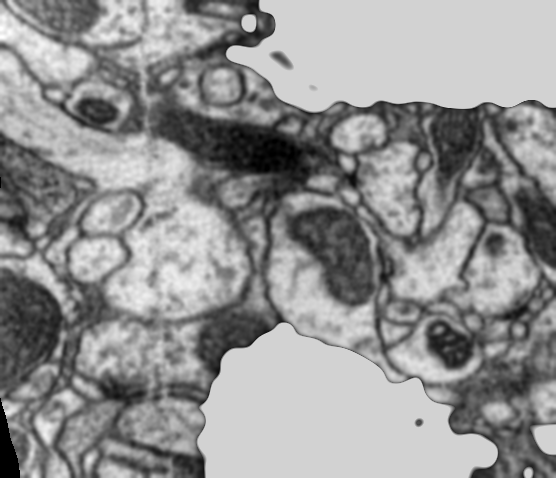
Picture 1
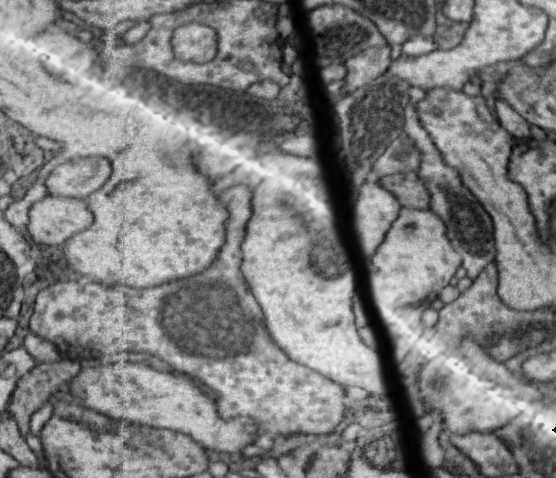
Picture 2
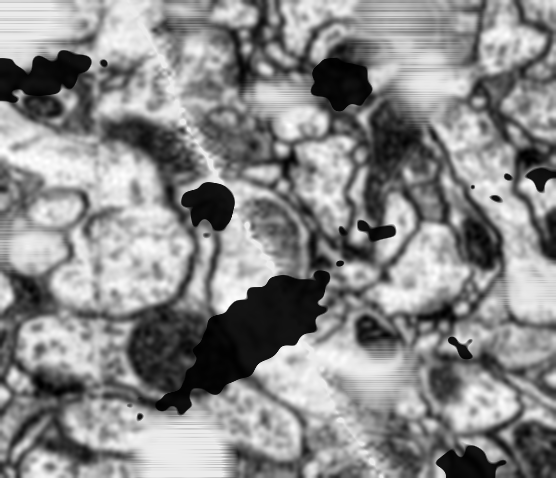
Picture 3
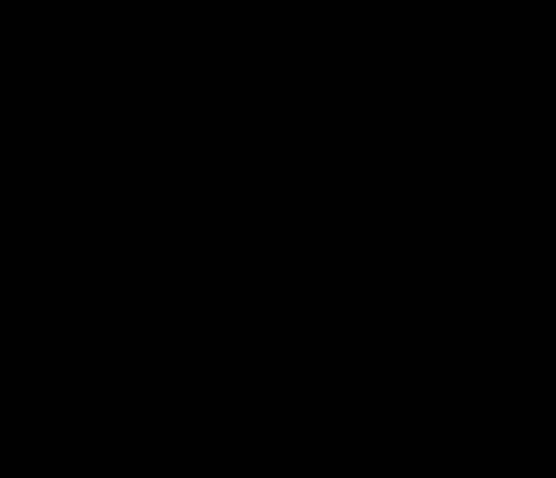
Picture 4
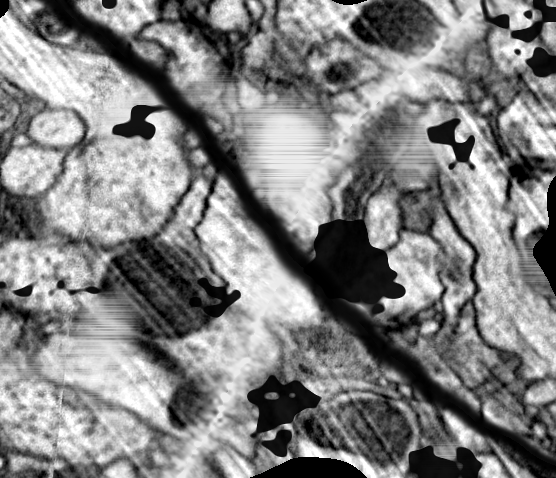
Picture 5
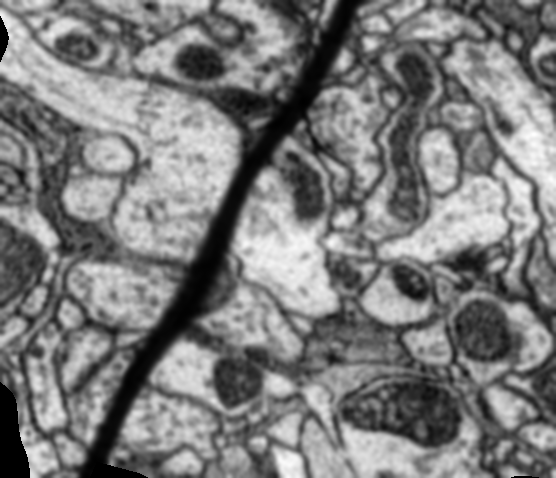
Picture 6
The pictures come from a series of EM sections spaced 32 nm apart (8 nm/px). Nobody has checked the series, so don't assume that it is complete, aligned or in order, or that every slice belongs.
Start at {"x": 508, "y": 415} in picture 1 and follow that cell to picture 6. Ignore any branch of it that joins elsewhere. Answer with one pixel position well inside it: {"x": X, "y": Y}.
{"x": 428, "y": 344}

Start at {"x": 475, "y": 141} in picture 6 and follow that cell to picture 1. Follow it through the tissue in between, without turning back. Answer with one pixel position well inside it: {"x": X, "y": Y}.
{"x": 493, "y": 207}

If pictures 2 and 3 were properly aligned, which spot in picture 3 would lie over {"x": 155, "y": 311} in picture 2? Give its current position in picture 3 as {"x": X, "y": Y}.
{"x": 129, "y": 344}

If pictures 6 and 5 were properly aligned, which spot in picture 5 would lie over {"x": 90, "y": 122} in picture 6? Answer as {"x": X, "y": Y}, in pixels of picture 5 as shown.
{"x": 45, "y": 95}

